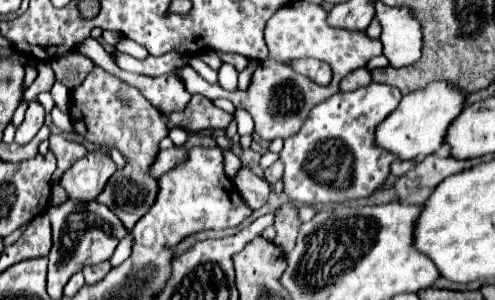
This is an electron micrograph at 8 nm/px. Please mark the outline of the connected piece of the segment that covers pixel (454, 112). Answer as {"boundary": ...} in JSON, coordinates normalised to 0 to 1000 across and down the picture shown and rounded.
{"boundary":[[[901,267],[869,273],[861,293],[820,313],[808,333],[808,353],[760,427],[760,480],[800,513],[808,533],[832,533],[840,520],[877,513],[897,473],[913,400],[937,367],[937,347],[941,313],[925,300],[925,287]]]}

